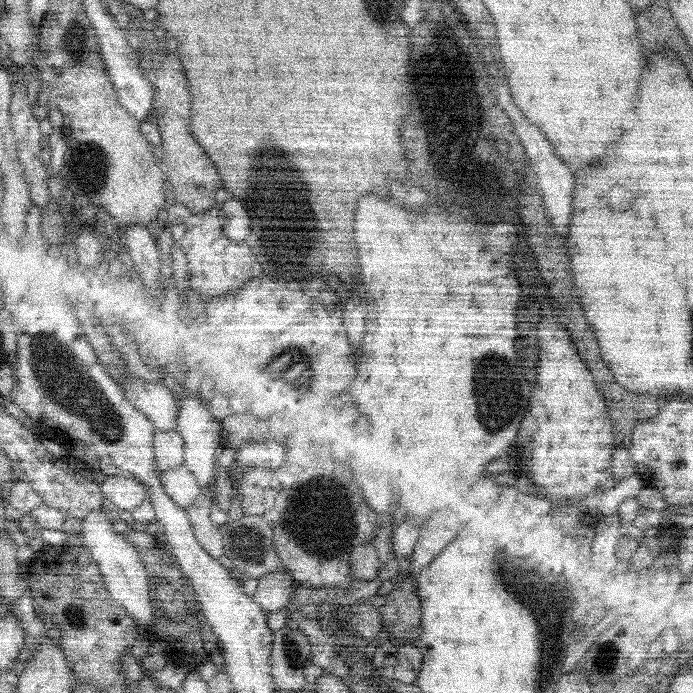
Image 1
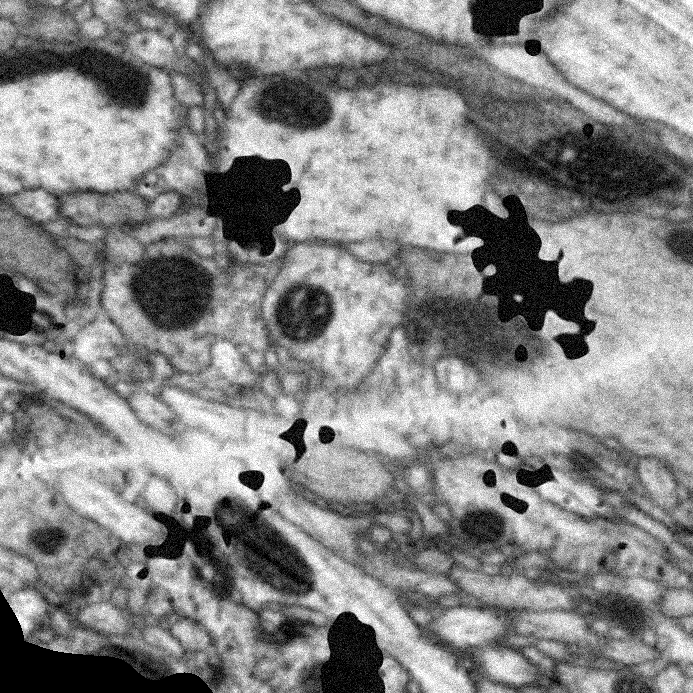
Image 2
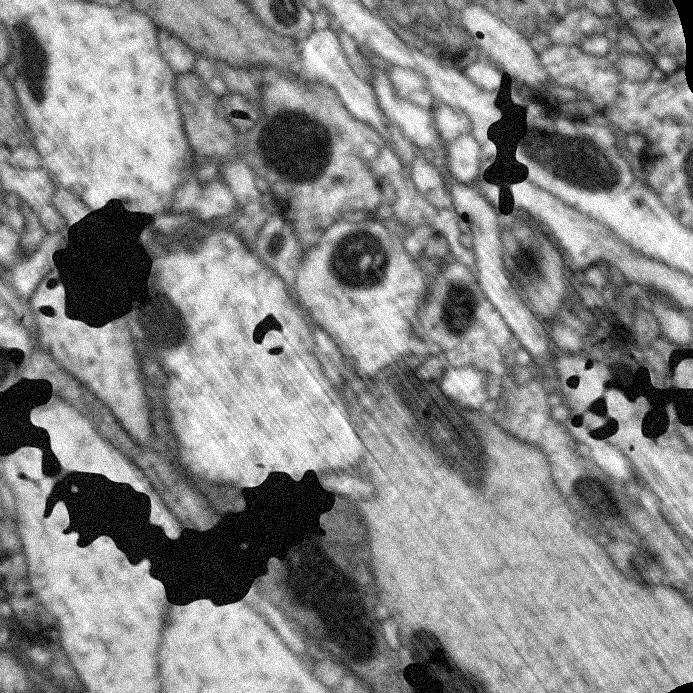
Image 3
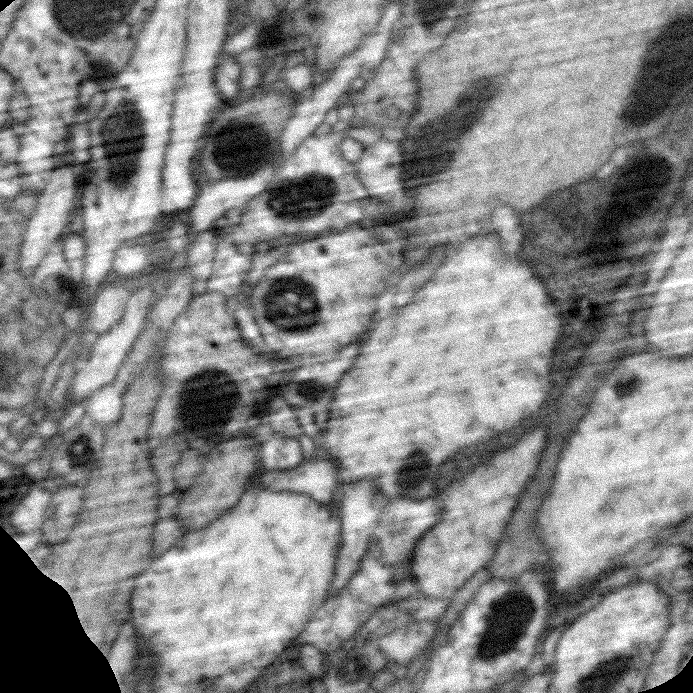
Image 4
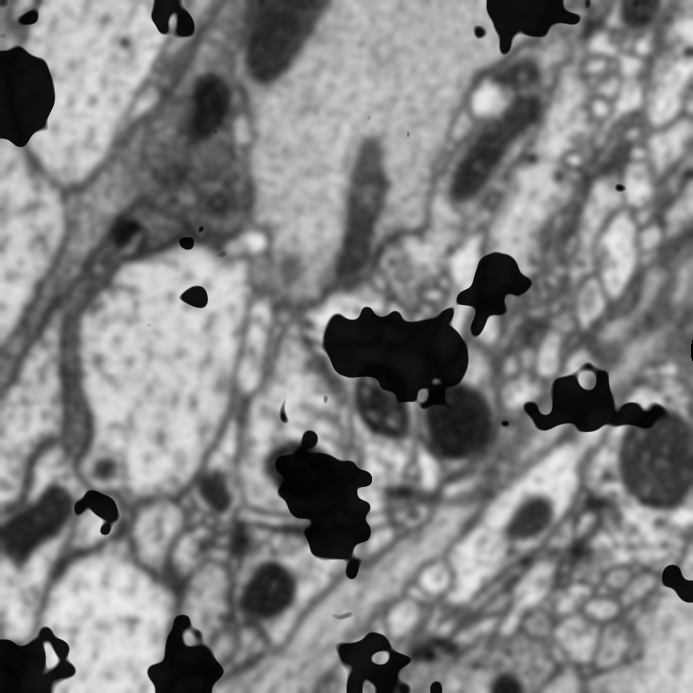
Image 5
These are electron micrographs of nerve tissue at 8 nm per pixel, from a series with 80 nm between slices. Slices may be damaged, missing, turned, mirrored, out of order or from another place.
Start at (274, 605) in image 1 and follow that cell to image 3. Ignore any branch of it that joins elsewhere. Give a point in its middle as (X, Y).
(321, 57)

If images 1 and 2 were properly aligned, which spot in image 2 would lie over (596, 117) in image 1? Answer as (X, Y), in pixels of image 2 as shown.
(568, 18)

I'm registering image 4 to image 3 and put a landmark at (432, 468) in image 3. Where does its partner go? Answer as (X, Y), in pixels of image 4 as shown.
(459, 170)

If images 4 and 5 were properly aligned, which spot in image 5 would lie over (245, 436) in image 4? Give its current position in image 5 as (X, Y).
(217, 586)

